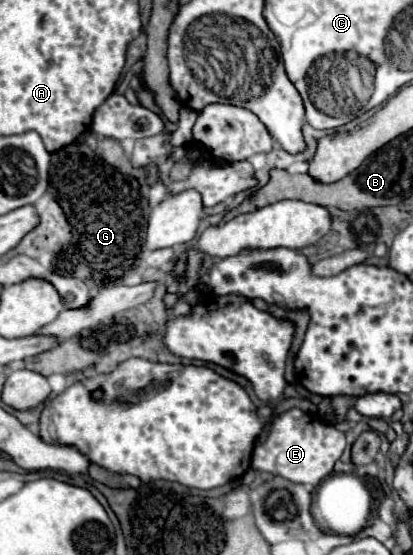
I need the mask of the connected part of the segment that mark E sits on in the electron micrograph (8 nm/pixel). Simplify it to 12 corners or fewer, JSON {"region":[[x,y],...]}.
{"region":[[292,408],[272,420],[252,468],[318,486],[344,432]]}

